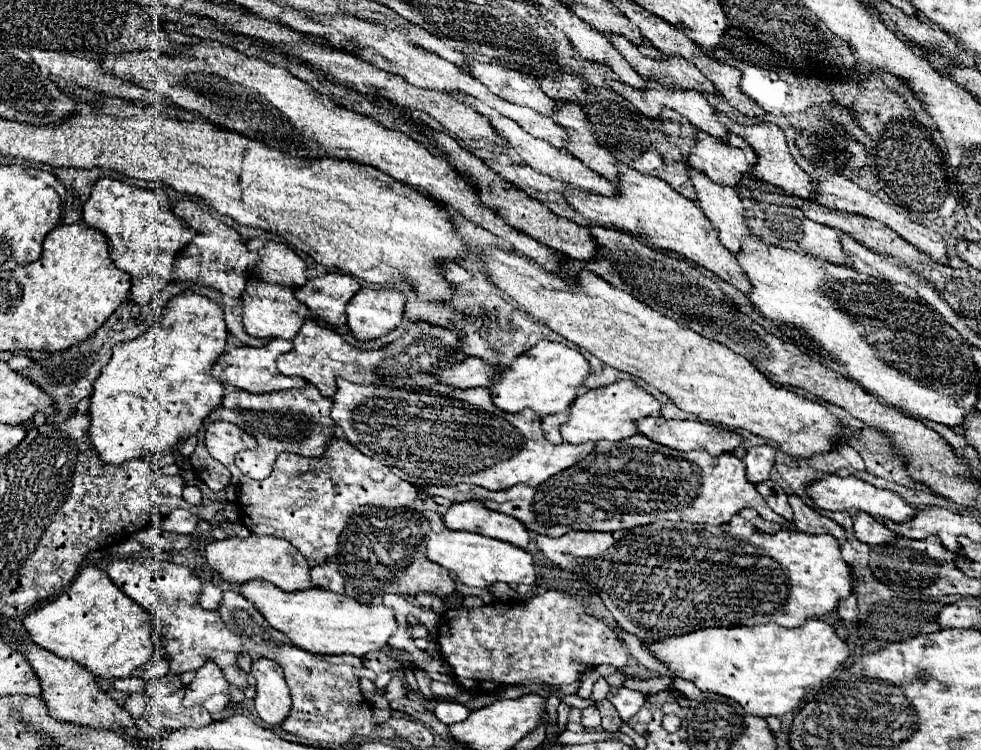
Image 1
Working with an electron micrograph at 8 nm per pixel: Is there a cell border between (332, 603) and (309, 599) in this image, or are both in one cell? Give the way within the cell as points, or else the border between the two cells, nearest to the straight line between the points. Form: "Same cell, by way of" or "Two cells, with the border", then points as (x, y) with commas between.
Same cell, by way of (320, 602)

